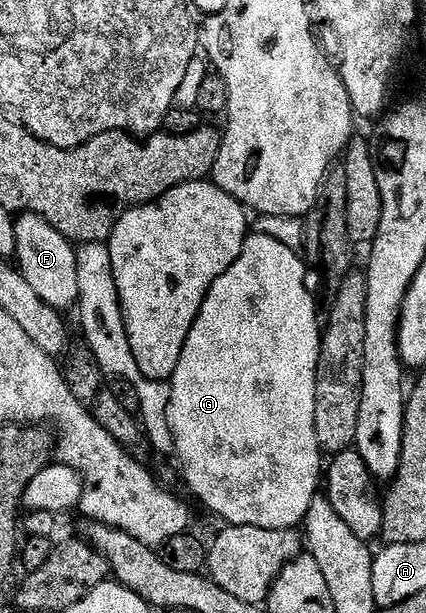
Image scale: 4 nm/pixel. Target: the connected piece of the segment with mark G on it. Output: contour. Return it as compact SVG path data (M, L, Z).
M251 232L236 263L232 263L232 267L228 267L228 271L224 271L224 275L220 275L220 279L212 283L200 307L198 318L194 320L192 331L188 331L180 363L176 363L174 376L168 382L168 427L172 427L174 453L182 464L186 485L216 516L223 517L227 526L247 525L265 529L297 530L305 522L308 507L312 507L312 499L320 493L320 482L324 477L324 454L316 443L316 375L322 346L322 329L320 317L318 321L318 309L314 306L314 297L306 286L307 262L302 262L298 256L299 250L284 247L284 243L278 242L277 239L268 239L268 235Z

